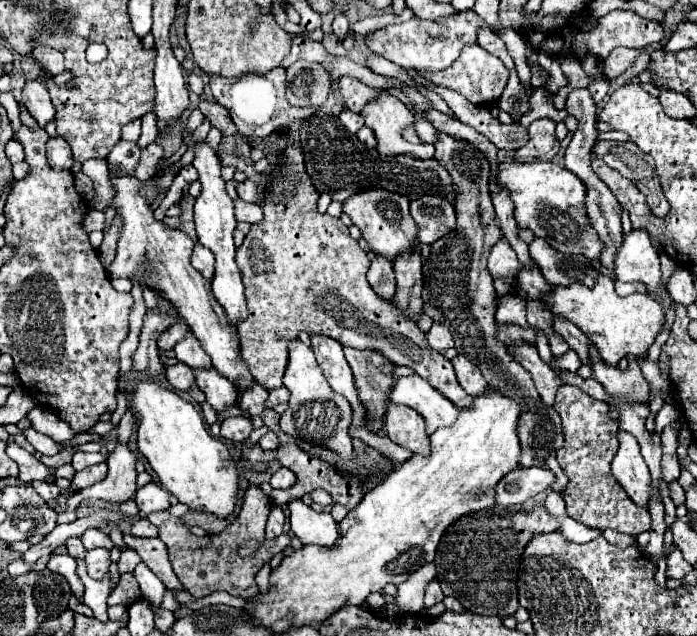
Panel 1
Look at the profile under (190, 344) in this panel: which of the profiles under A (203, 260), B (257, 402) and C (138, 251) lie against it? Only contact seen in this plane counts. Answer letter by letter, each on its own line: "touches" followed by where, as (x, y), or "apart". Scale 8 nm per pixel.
A: apart
B: apart
C: touches (202, 346)

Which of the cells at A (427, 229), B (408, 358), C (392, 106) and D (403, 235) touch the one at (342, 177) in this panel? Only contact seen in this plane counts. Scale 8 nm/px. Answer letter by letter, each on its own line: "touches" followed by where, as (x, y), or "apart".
A: touches (435, 195)
B: touches (307, 171)
C: touches (402, 153)
D: touches (379, 189)

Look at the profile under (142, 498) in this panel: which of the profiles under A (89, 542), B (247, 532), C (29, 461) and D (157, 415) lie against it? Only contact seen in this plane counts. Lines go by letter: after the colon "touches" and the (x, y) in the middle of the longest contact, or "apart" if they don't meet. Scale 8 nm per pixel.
A: apart
B: touches (156, 511)
C: apart
D: touches (165, 489)

